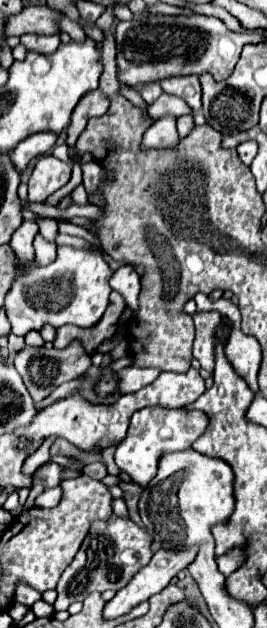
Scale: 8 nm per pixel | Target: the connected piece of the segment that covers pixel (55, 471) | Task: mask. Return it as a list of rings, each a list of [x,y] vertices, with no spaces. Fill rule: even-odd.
[[[48,461],[48,463],[40,465],[38,471],[36,471],[36,475],[34,475],[34,485],[32,485],[32,491],[30,491],[28,499],[26,499],[24,509],[26,507],[32,507],[34,497],[38,497],[44,489],[50,489],[50,487],[60,485],[64,473],[66,473],[66,469],[62,465],[58,465],[58,463],[54,463],[54,461]]]

